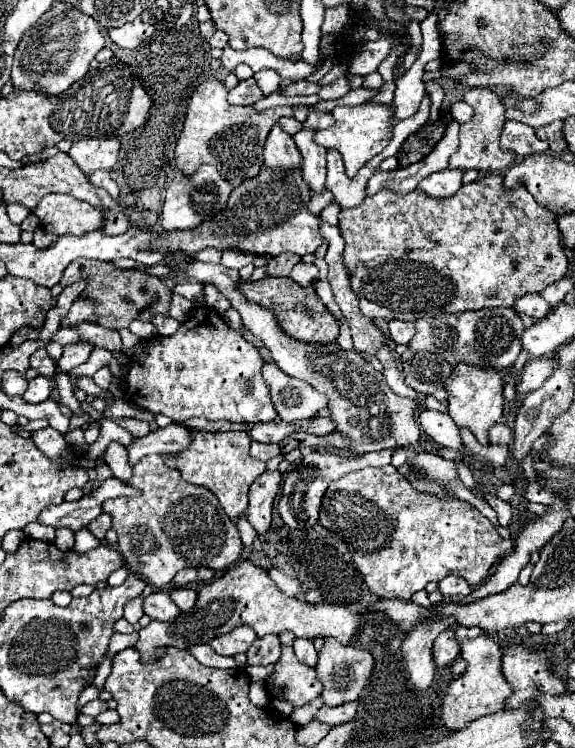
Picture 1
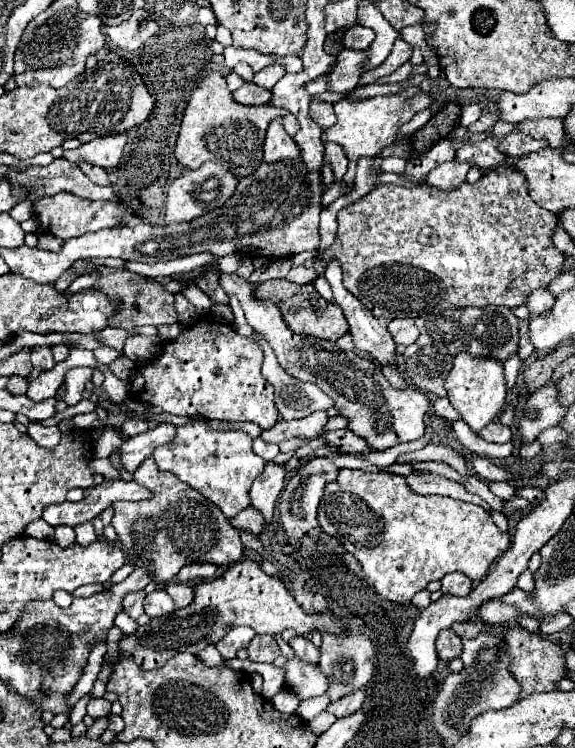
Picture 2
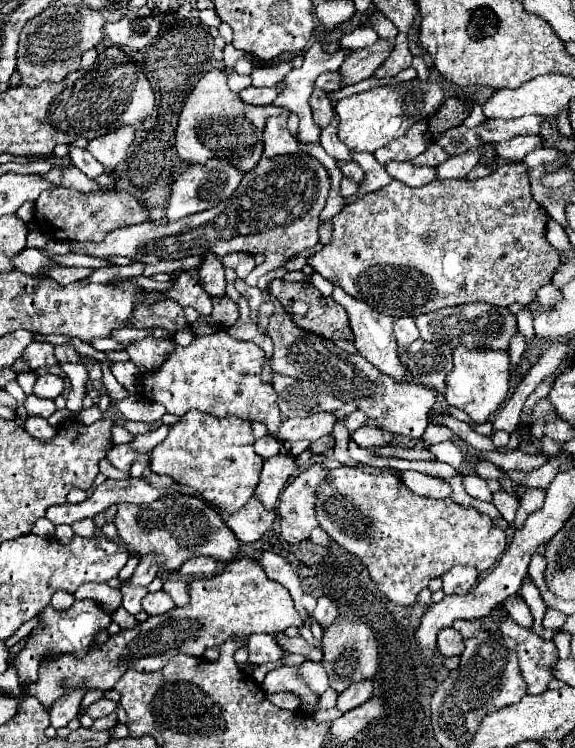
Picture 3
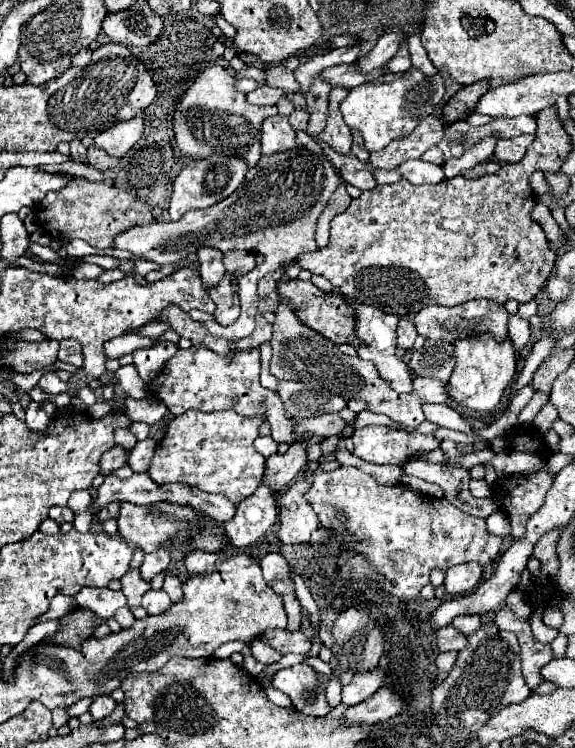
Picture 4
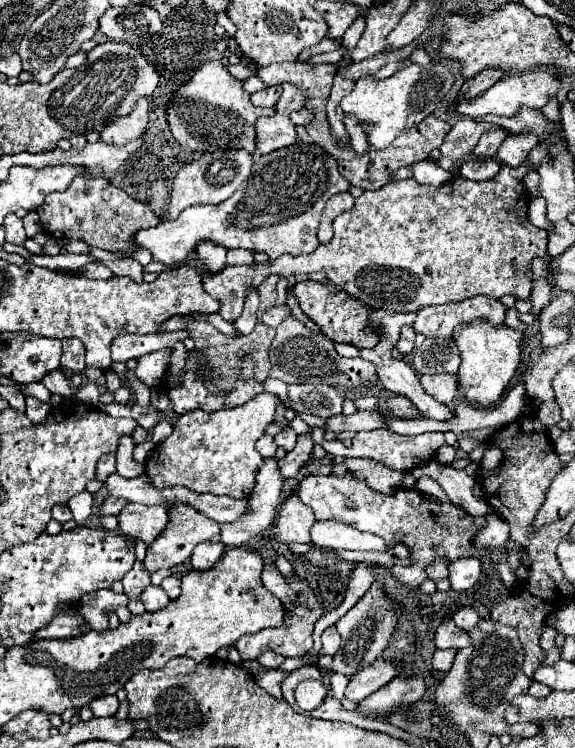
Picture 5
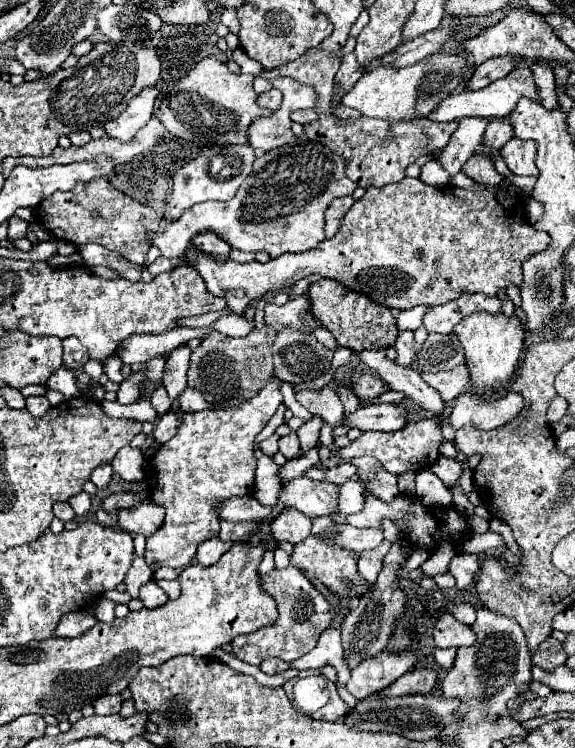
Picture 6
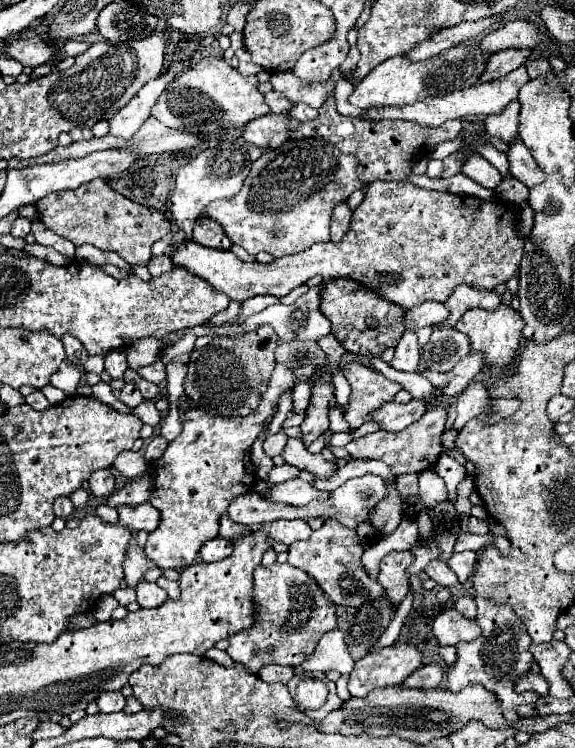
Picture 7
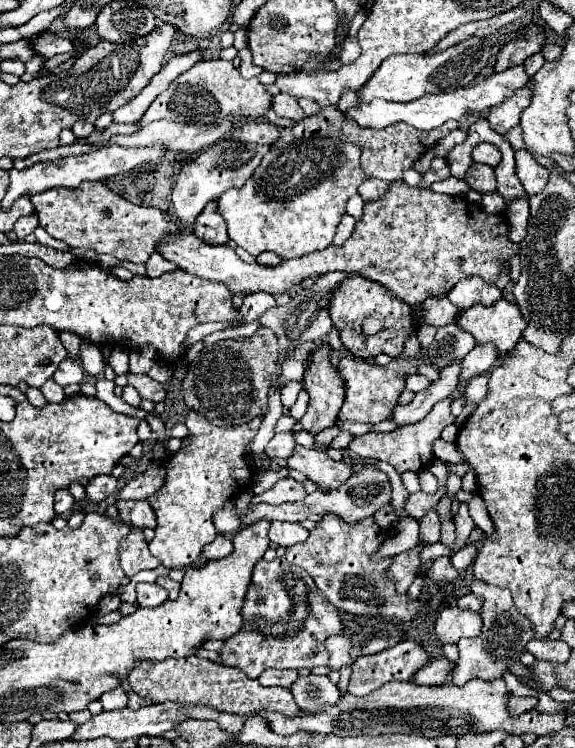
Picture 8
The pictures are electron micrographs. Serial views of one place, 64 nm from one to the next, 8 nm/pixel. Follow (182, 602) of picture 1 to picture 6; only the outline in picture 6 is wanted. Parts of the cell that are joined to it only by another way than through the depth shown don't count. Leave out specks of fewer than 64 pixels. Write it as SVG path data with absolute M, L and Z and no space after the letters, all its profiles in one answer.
M158 580L158 586L168 594L168 598L178 598L180 596L178 580Z

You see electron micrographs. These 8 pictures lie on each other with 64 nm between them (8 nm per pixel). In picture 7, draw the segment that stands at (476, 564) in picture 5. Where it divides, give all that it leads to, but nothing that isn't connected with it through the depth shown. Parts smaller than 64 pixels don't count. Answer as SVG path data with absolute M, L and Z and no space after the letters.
M460 552L448 560L448 566L456 572L460 582L466 582L472 576L474 564L476 564L476 552Z

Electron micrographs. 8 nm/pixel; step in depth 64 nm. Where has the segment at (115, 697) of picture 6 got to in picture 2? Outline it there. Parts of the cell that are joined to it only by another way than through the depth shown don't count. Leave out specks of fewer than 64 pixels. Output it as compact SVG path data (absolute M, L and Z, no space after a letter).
M104 698L90 700L90 702L88 702L88 716L92 716L92 718L108 716L108 714L110 714L110 708L112 708L112 702L108 702L108 700L104 700Z

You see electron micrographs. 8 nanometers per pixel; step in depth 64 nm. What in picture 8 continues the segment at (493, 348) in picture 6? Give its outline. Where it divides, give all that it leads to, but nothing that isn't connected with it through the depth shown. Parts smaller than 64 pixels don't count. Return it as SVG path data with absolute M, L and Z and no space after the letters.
M500 298L492 306L472 304L460 312L458 326L470 332L478 344L492 342L500 354L510 352L526 328L526 320L514 302Z

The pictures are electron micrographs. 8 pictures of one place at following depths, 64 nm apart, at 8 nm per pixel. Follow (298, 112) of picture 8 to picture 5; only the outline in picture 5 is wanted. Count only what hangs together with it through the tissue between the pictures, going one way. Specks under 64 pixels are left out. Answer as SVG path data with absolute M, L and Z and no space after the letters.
M270 86L266 90L260 90L260 92L252 94L252 104L274 108L276 102L278 102L278 98L280 98L280 94L282 94L282 90L278 86Z

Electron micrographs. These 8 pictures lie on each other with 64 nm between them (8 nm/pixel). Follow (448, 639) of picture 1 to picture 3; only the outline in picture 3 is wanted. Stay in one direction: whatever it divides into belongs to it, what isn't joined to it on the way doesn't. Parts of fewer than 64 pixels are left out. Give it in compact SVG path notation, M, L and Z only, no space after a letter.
M454 628L438 632L438 650L442 656L460 656L464 650L464 638Z

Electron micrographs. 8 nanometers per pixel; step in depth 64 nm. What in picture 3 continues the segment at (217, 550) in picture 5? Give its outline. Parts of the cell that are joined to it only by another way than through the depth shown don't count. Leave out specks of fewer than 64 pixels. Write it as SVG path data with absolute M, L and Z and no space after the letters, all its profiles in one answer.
M196 556L180 566L180 576L212 576L216 572L216 560L208 556Z

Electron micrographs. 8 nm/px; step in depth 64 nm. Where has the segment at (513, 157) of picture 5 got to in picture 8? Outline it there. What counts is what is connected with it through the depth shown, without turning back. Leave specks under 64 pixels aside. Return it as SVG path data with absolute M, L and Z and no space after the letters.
M526 150L516 152L516 174L520 176L520 182L528 196L540 194L550 176L550 172L544 166L540 166Z

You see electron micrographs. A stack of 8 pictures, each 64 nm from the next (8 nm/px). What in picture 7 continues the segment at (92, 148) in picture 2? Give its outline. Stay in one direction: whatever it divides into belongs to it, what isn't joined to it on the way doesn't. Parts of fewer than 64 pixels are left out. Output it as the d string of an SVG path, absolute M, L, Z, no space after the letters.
M172 62L166 74L160 74L156 80L150 80L142 86L142 90L134 96L134 100L128 102L128 106L122 108L122 112L116 112L110 118L110 134L120 138L132 138L136 130L148 120L150 108L154 106L156 98L166 90L166 86L174 80L176 74L186 70L190 62Z

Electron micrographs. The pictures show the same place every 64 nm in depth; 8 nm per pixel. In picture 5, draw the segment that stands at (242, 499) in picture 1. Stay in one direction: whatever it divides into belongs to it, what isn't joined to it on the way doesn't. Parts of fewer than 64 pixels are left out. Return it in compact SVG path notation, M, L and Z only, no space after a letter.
M260 392L260 396L254 396L252 400L248 400L248 404L242 404L236 408L224 408L216 412L196 410L196 412L182 414L174 422L172 436L154 448L154 454L146 462L146 474L150 476L152 486L156 486L158 490L172 488L172 486L184 486L196 494L248 498L256 484L256 472L262 466L262 456L256 452L254 444L264 434L266 426L274 422L274 412L276 412L278 402L280 398L276 394Z

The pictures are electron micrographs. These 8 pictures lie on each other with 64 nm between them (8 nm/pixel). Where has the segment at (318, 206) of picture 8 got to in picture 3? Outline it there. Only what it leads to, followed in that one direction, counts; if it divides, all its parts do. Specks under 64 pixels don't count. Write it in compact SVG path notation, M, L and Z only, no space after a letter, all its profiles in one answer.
M298 152L298 154L292 154L292 156L262 158L262 160L258 162L256 168L252 168L250 172L244 174L244 178L242 178L240 186L236 188L236 192L234 192L228 200L222 200L218 206L214 206L214 208L210 208L210 210L196 212L196 214L186 216L186 218L182 218L182 220L178 220L178 222L168 222L168 224L158 224L158 226L156 226L156 222L144 222L144 224L136 224L136 226L126 226L126 228L120 228L120 230L110 232L110 234L106 236L106 240L100 242L100 244L94 244L94 242L76 242L74 246L76 246L78 252L88 254L88 256L100 256L100 258L104 258L104 256L128 256L130 260L138 260L138 262L144 262L144 264L158 264L158 262L162 262L162 260L182 260L182 258L188 258L188 256L204 256L206 252L214 252L216 256L224 256L224 254L230 254L230 252L248 252L248 254L264 254L264 256L266 256L268 252L270 252L270 254L284 252L286 256L294 258L296 254L314 248L319 242L319 216L320 212L322 212L322 208L326 206L328 192L330 192L330 174L328 174L328 170L322 166L322 162L318 162L314 156L310 156L310 154L306 154L306 152Z

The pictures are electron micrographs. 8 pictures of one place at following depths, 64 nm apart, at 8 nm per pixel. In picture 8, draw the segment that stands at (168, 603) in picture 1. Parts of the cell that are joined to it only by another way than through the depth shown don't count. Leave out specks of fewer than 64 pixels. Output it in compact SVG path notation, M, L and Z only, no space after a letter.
M138 584L138 606L160 606L168 600L168 592L158 584Z

